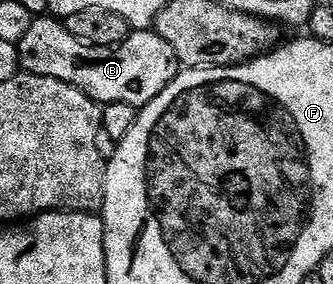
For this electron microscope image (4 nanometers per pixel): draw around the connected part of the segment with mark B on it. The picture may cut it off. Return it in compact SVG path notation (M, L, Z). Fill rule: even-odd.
M55 16L33 17L26 36L18 44L20 52L20 70L25 74L37 74L38 76L50 76L54 80L62 80L74 88L82 90L86 96L90 96L95 102L107 104L130 104L137 108L143 108L150 100L154 100L164 91L180 73L182 67L174 48L162 40L162 36L156 34L155 29L140 28L137 32L129 33L128 38L117 46L87 46L74 36L70 36L63 21Z

